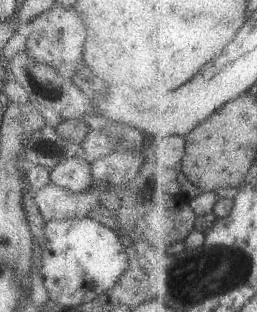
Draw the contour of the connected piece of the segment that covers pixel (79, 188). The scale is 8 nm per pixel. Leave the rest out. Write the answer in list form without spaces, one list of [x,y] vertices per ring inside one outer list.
[[[86,157],[66,158],[50,172],[50,182],[73,193],[81,193],[93,184],[91,162]]]

